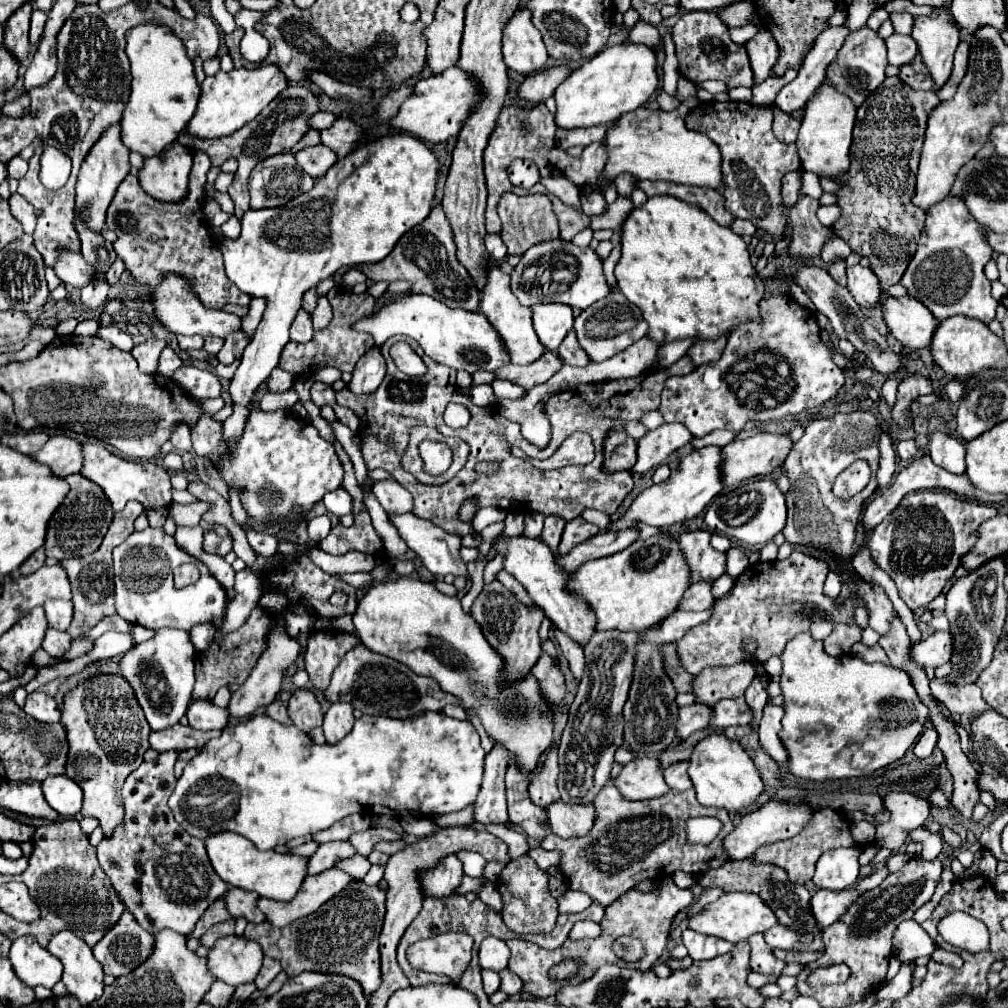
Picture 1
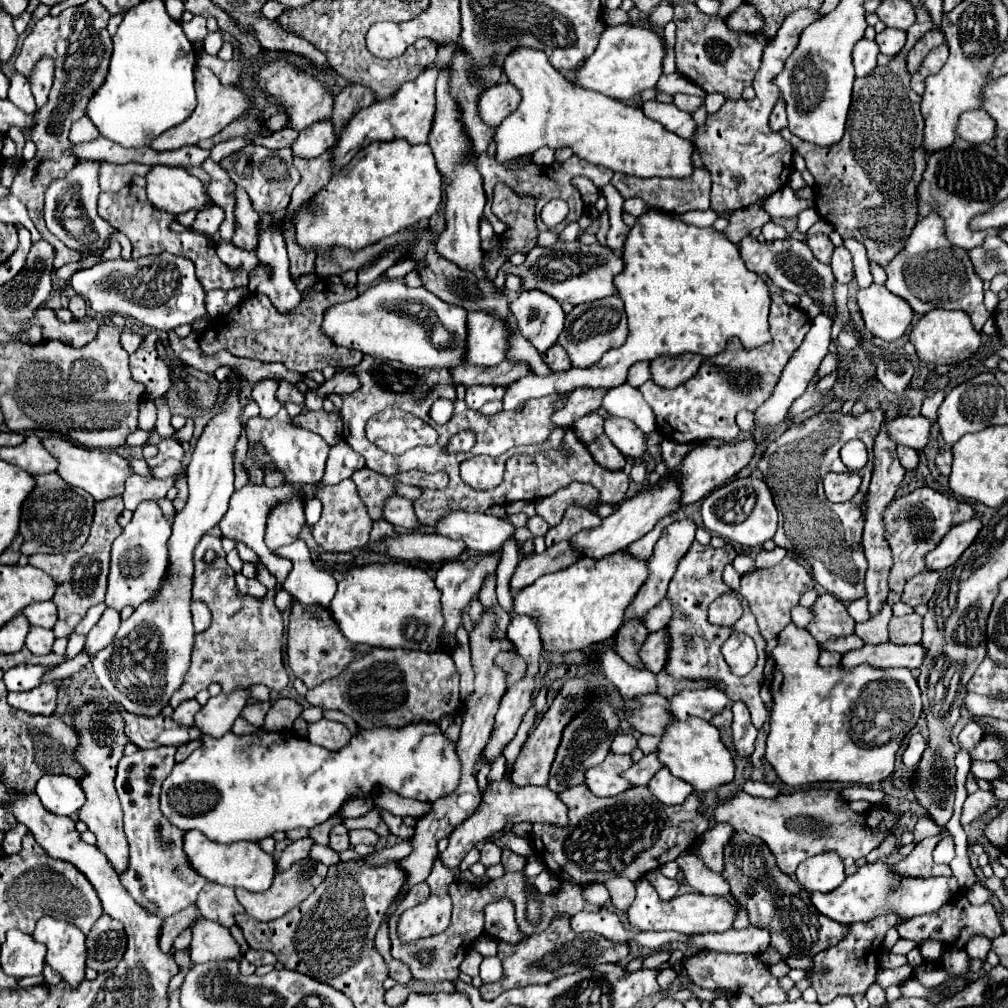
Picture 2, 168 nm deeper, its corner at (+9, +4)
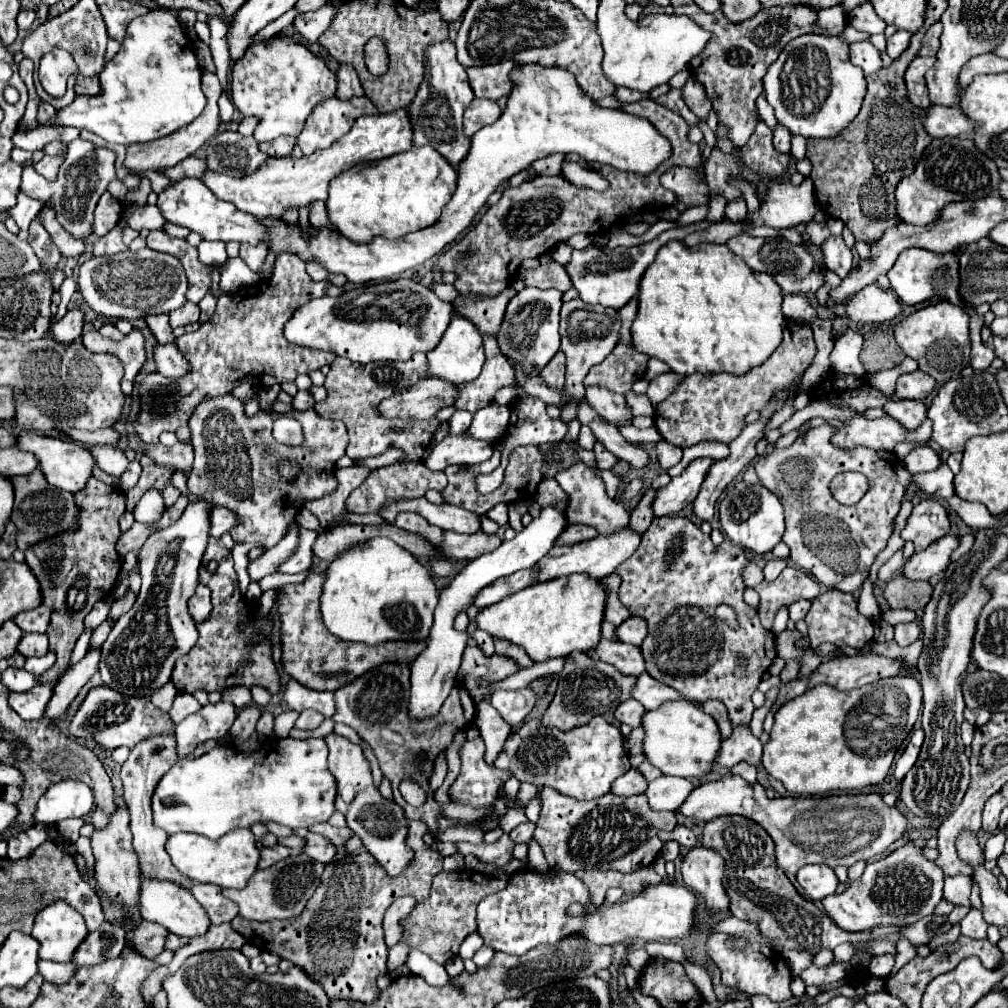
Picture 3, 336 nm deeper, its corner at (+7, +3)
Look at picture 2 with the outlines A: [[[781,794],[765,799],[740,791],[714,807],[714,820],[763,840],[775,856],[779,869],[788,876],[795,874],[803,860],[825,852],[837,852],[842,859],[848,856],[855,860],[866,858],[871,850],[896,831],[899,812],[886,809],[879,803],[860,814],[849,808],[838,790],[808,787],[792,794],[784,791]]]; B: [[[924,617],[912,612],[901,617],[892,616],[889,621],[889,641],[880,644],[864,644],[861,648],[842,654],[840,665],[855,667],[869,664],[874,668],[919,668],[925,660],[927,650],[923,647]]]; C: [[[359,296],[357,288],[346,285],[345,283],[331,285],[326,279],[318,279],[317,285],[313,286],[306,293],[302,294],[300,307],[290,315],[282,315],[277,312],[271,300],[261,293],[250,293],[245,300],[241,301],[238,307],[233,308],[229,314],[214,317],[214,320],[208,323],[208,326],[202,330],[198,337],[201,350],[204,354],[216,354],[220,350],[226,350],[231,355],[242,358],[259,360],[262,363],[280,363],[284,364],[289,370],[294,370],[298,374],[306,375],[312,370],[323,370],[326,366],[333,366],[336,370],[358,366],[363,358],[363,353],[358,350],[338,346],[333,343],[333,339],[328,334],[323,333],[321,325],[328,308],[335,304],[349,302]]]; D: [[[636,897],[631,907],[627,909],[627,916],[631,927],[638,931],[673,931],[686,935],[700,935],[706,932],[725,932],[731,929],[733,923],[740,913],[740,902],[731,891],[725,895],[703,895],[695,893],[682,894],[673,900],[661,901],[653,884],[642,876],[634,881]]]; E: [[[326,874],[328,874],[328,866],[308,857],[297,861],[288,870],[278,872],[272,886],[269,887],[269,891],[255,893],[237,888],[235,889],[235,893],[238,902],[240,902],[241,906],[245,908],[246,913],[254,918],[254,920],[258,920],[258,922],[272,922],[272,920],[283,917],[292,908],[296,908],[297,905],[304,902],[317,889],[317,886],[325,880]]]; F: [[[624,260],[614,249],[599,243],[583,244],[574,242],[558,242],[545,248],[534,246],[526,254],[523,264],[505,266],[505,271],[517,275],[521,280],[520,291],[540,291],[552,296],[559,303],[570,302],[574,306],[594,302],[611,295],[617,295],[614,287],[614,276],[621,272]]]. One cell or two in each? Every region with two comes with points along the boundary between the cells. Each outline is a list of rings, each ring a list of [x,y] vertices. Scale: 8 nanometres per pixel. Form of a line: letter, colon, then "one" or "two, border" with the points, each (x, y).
A: one
B: two, border (889, 641), (895, 643), (921, 643)
C: one
D: one
E: one
F: one

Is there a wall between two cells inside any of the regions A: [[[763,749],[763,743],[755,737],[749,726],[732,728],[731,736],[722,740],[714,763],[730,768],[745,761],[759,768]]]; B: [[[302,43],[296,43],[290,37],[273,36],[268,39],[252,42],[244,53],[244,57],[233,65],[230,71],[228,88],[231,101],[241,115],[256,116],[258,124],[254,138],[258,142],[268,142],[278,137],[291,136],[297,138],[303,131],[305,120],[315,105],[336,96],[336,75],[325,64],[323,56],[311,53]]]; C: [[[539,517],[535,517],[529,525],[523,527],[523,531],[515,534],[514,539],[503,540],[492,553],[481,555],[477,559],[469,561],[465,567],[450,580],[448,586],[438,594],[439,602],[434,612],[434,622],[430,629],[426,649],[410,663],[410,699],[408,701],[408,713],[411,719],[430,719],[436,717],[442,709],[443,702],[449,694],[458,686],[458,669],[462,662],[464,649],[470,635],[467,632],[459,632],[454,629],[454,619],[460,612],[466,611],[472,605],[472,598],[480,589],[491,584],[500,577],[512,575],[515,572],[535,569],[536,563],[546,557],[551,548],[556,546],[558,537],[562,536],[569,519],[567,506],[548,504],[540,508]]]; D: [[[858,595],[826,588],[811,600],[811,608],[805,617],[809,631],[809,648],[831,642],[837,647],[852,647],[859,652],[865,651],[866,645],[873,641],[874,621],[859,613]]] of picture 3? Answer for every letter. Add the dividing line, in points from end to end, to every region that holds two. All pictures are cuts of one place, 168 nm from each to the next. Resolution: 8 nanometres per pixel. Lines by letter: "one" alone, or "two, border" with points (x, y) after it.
A: one
B: one
C: one
D: one

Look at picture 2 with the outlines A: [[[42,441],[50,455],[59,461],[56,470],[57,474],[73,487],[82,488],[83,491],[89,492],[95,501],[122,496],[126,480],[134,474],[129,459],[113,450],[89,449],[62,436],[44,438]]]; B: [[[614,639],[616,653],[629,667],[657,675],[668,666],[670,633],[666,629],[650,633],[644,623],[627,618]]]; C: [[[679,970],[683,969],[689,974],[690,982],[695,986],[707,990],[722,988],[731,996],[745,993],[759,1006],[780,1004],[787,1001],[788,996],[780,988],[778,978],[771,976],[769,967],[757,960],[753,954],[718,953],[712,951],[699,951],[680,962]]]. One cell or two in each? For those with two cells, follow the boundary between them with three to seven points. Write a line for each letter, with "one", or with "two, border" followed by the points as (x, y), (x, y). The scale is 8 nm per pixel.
A: one
B: two, border (649, 632), (639, 649), (639, 655), (646, 669)
C: one

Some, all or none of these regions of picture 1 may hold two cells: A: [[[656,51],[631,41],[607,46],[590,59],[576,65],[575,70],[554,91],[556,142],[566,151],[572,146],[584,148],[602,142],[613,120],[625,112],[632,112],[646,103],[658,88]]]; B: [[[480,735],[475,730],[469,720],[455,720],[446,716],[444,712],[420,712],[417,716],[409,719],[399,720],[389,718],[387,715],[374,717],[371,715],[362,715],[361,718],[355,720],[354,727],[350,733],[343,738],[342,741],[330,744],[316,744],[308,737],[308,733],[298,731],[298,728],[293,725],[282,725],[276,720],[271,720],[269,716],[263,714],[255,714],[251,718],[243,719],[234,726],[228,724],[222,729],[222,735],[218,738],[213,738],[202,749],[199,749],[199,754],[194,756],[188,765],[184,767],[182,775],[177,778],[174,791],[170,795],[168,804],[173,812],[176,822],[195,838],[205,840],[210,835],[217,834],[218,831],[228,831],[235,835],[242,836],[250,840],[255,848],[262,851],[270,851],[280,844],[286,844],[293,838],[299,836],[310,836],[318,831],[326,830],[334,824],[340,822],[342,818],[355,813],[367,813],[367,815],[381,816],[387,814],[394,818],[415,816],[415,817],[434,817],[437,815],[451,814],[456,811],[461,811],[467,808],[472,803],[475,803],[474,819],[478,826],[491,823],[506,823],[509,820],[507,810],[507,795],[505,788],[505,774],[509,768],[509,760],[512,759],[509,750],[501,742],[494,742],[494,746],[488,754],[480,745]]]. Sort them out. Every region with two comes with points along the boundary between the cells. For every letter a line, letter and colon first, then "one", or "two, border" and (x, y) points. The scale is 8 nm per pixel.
A: two, border (610, 123), (608, 121), (592, 126), (557, 127)
B: two, border (485, 754), (481, 784), (475, 797), (475, 802)

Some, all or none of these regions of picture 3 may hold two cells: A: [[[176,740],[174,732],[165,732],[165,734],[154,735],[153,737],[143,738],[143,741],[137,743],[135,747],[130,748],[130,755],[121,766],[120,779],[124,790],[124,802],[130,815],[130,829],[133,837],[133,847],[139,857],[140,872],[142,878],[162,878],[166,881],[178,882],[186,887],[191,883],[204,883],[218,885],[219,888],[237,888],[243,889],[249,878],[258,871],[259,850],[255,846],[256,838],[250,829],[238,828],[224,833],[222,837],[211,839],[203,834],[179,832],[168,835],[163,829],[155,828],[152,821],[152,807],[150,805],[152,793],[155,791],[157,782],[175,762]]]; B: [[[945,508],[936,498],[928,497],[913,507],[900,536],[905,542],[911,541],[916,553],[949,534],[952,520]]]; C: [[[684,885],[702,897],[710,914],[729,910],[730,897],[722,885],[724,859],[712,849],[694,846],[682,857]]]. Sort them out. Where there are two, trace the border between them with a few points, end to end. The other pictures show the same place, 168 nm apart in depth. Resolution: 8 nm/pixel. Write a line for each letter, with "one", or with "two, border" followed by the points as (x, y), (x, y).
A: two, border (168, 835), (164, 845), (165, 850), (172, 864), (191, 882)
B: one
C: one

